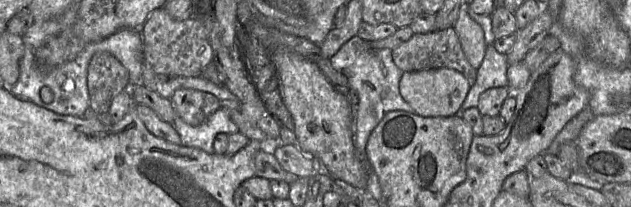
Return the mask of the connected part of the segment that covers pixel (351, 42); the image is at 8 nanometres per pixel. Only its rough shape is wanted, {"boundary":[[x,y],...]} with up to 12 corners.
{"boundary":[[358,35],[330,60],[358,95],[352,133],[368,163],[368,138],[402,98],[404,71],[390,49]]}

